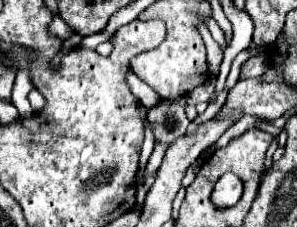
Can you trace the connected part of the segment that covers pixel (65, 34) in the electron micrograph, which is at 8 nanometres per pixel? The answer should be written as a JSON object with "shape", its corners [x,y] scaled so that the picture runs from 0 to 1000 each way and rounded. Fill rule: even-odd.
{"shape":[[[185,70],[165,115],[175,159],[202,167],[209,181],[226,176],[246,145],[242,128],[202,75]]]}

